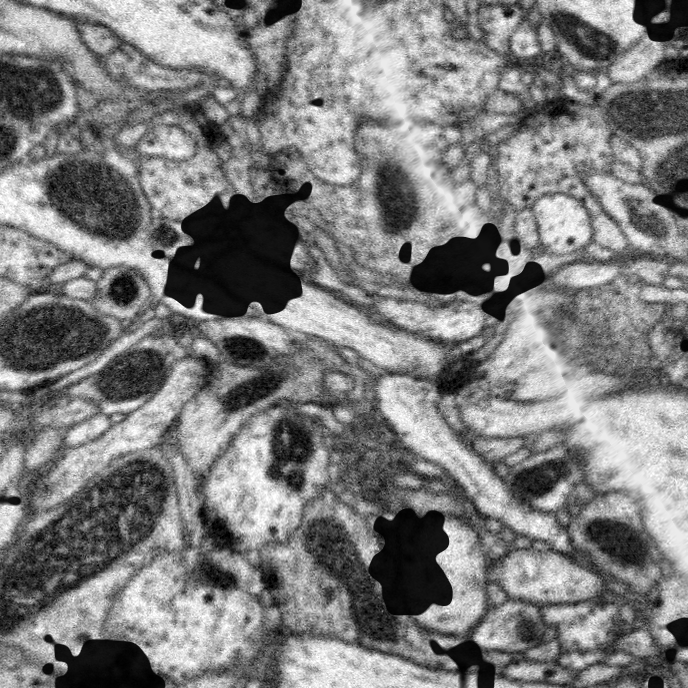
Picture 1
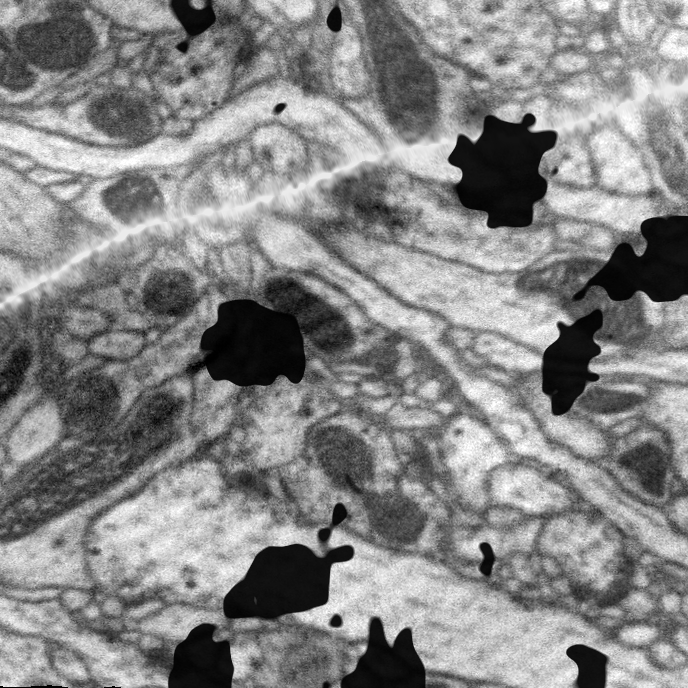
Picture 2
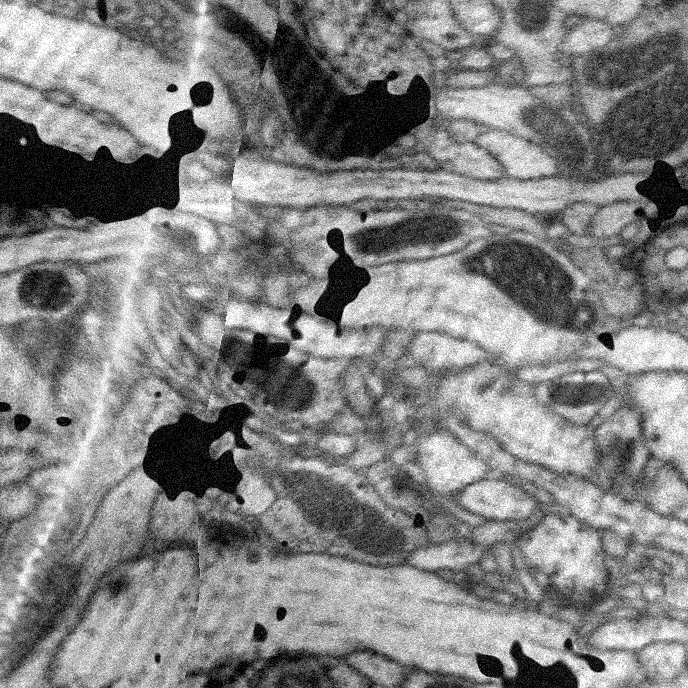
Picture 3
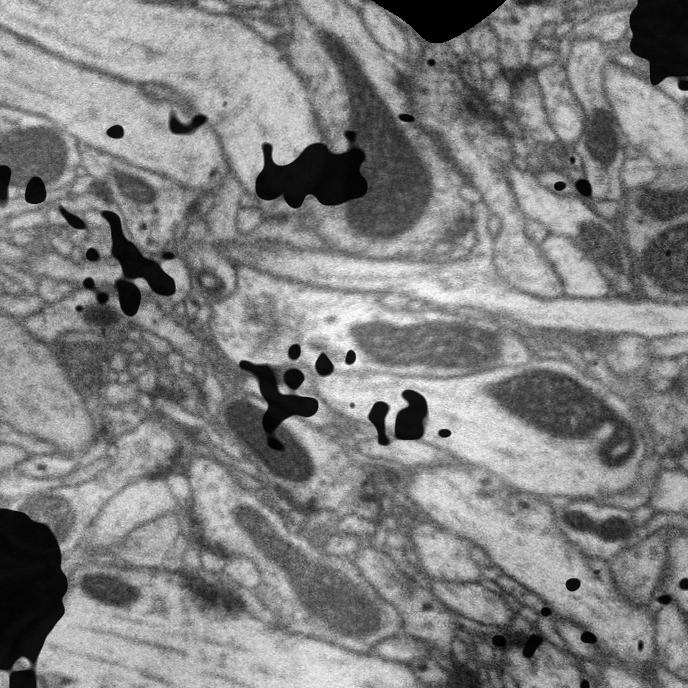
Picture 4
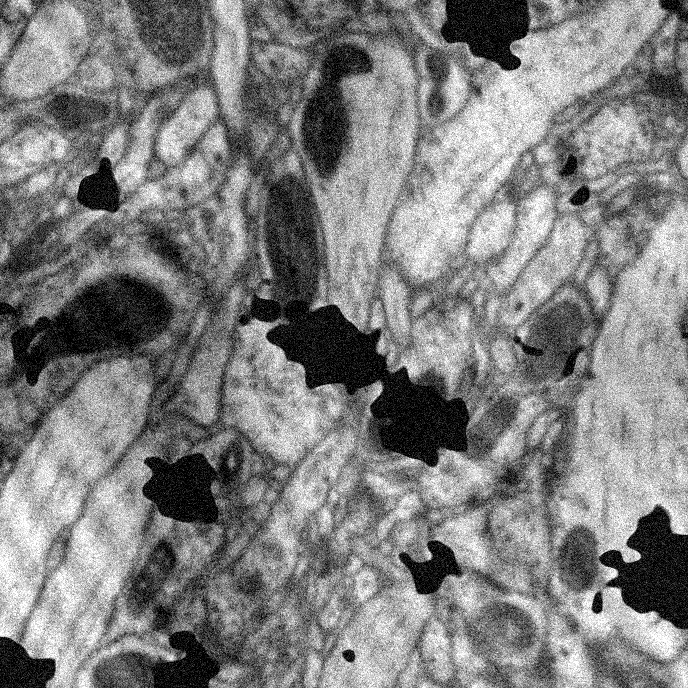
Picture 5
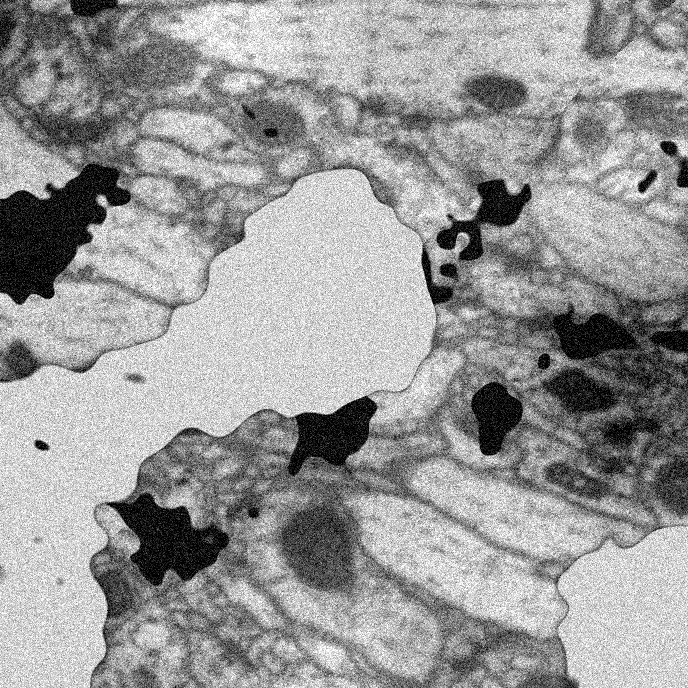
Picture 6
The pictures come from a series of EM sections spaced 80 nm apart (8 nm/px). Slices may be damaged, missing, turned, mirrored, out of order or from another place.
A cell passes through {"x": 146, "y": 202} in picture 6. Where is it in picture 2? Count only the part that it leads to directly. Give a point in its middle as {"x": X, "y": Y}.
{"x": 470, "y": 449}

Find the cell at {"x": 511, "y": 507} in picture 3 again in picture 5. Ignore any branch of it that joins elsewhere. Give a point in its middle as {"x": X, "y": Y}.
{"x": 536, "y": 214}

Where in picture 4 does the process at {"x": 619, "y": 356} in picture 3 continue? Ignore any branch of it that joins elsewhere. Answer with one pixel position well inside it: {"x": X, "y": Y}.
{"x": 676, "y": 491}

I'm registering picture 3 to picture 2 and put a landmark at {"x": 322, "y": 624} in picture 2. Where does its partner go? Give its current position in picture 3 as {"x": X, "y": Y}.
{"x": 311, "y": 645}

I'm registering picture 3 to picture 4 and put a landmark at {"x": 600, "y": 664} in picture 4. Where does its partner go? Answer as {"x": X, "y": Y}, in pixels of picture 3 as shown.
{"x": 609, "y": 526}

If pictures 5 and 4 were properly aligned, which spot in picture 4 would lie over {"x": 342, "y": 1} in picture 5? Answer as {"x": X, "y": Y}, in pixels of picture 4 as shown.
{"x": 680, "y": 437}

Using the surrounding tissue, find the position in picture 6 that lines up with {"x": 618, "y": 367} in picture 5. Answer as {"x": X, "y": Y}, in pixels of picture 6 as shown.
{"x": 301, "y": 55}

